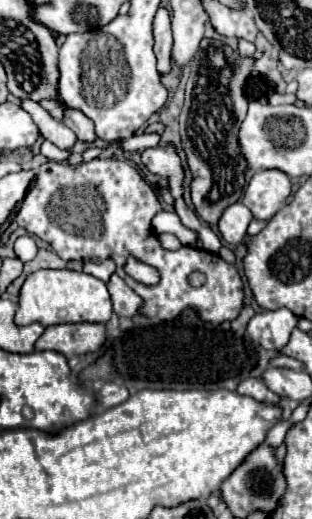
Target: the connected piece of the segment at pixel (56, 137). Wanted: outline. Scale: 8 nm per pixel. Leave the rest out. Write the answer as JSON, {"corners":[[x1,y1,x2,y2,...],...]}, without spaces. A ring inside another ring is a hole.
{"corners":[[24,99,22,107,32,115,34,123,38,125,38,131,44,139,52,141,58,149,64,149,64,151,70,151,74,147,74,143,76,143,74,131,70,131,62,121,52,119,44,107,40,107,38,103,34,103,30,99]]}

